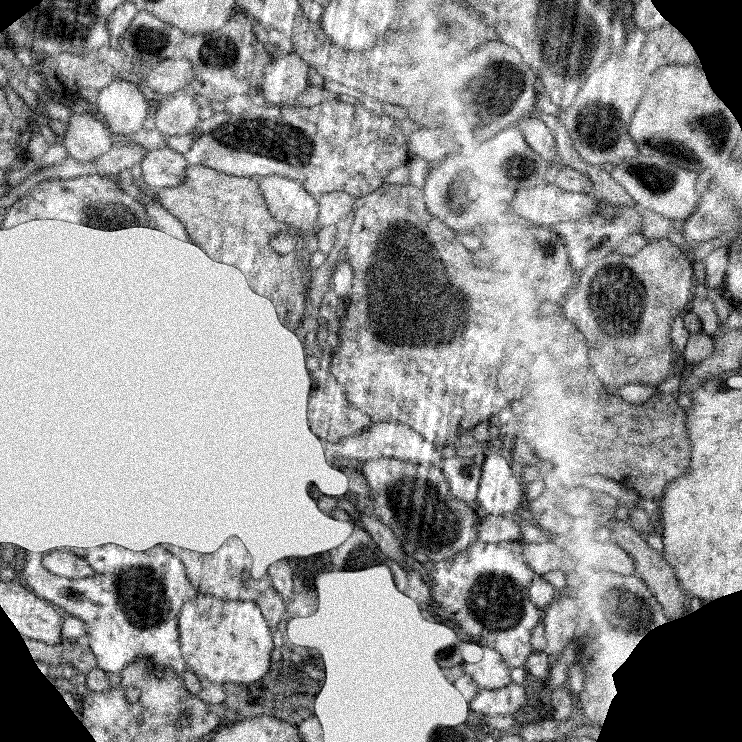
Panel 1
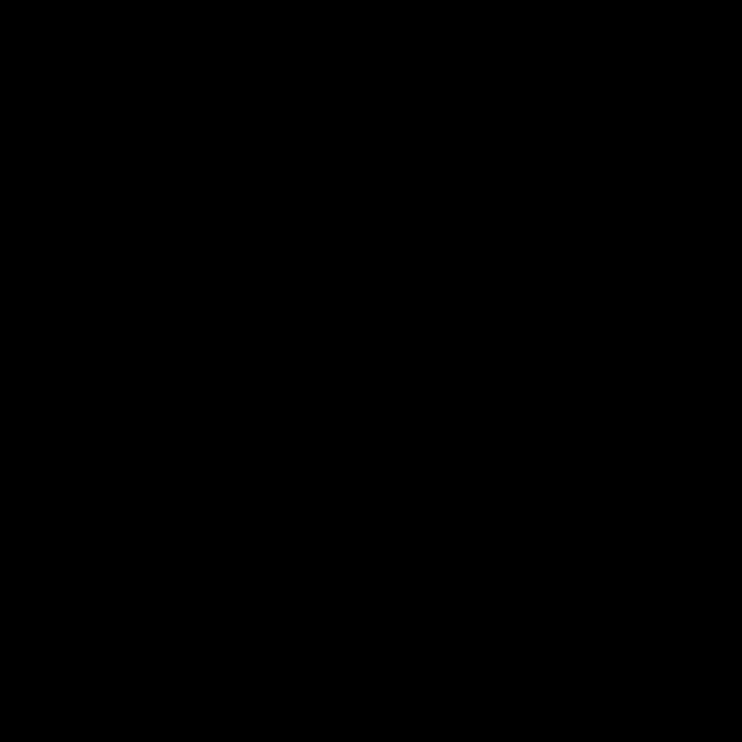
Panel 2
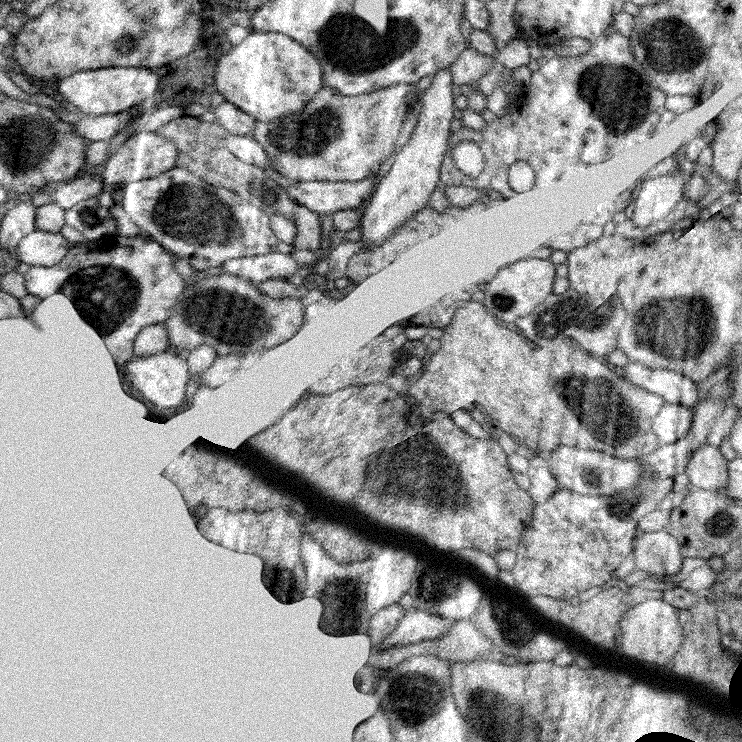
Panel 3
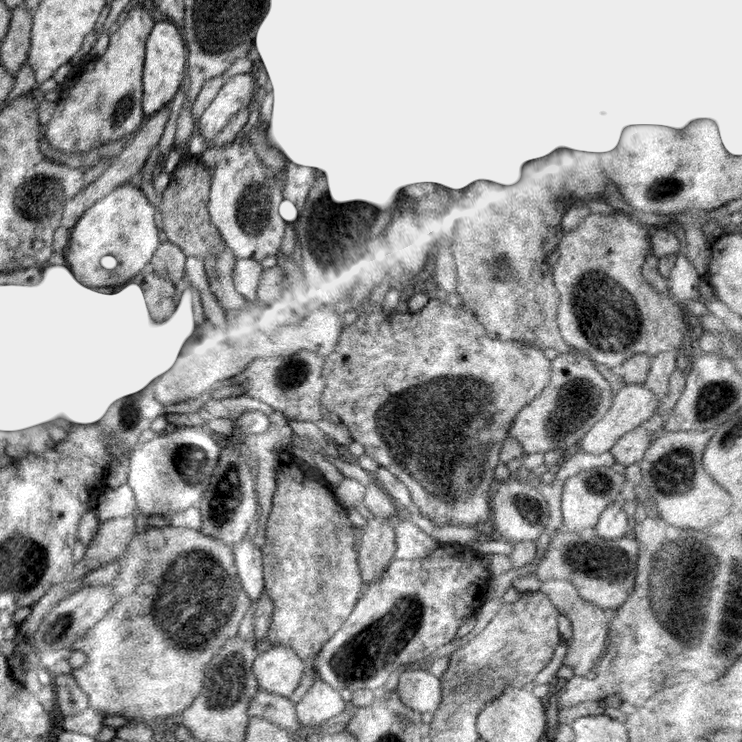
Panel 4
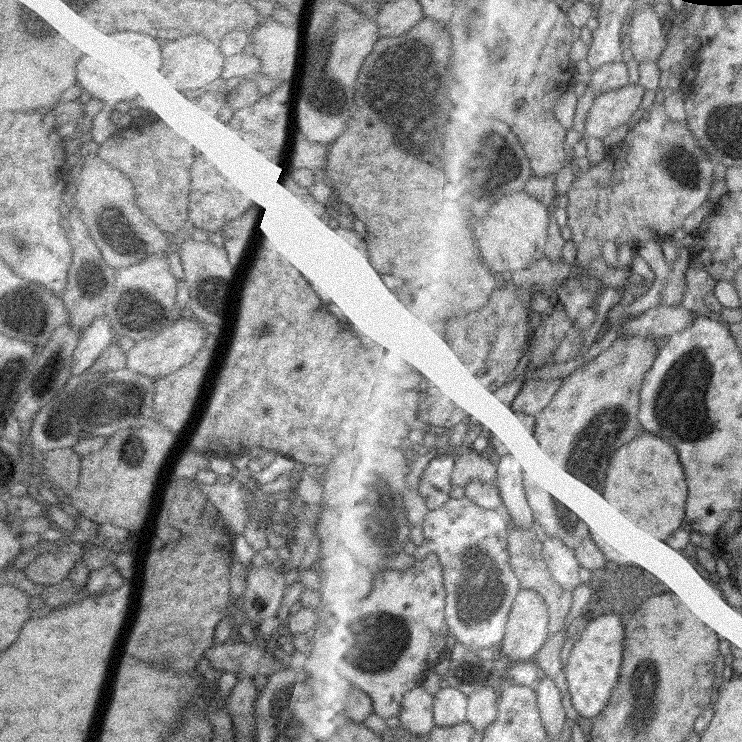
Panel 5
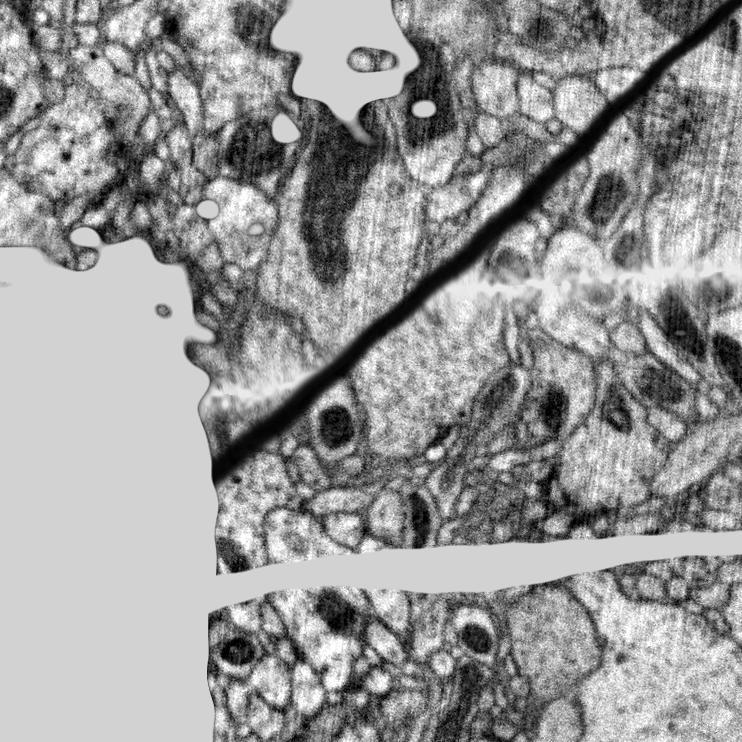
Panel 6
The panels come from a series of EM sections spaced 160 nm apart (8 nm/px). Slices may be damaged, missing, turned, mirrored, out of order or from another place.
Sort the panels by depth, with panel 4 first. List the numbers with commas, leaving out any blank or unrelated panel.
4, 1, 3, 5, 6

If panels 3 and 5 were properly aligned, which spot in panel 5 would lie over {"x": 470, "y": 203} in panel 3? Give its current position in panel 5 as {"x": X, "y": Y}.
{"x": 553, "y": 275}

